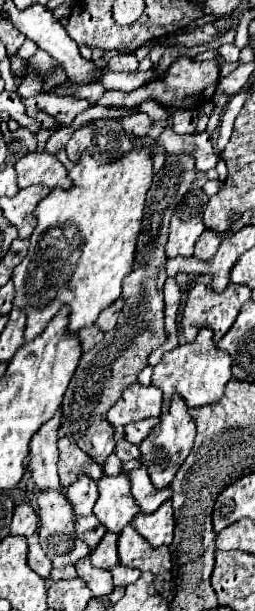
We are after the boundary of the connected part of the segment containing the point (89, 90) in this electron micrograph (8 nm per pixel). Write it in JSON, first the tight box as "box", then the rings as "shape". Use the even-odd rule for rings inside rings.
{"box":[69,83,105,105],"shape":[[[87,83],[81,87],[75,87],[73,93],[69,93],[69,97],[73,99],[87,99],[91,105],[97,105],[97,101],[101,99],[101,95],[105,93],[101,83]]]}

